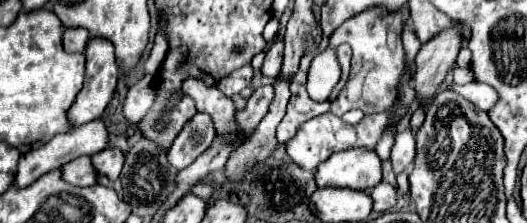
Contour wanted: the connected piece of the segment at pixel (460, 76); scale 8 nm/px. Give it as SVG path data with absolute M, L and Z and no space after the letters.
M458 66L453 68L453 79L456 84L460 85L476 81L474 73L471 70L464 70Z

